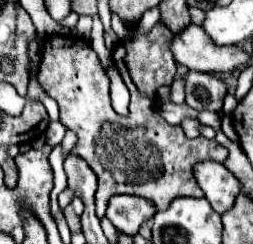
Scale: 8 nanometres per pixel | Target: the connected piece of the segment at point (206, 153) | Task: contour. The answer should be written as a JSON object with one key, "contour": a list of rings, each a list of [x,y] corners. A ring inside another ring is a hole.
{"contour":[[[157,23],[149,35],[131,35],[123,41],[127,47],[125,65],[131,75],[131,107],[127,117],[119,117],[109,99],[109,79],[101,79],[101,65],[87,41],[67,41],[67,45],[49,47],[49,37],[43,43],[37,81],[59,103],[61,123],[77,133],[77,143],[71,153],[83,157],[99,179],[95,193],[97,217],[103,219],[107,201],[113,195],[129,193],[151,201],[157,211],[169,207],[175,197],[203,197],[201,187],[193,177],[193,167],[199,161],[223,163],[229,151],[217,141],[205,137],[187,139],[181,125],[169,125],[155,109],[155,91],[161,85],[171,85],[175,77],[175,59],[169,53],[169,37],[173,33]],[[107,165],[129,165],[133,181],[119,181]]]}

